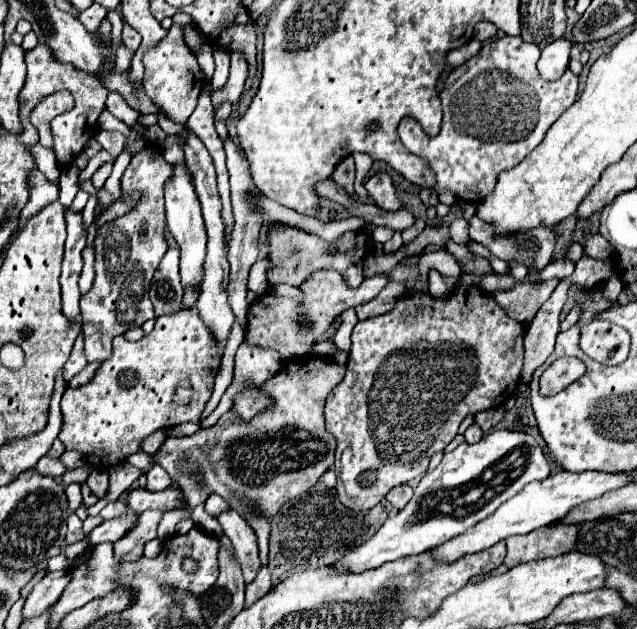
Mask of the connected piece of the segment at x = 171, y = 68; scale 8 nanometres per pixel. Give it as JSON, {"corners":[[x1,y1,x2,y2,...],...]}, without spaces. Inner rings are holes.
{"corners":[[172,24,167,36,157,46,153,46,143,54,143,66,145,66,145,76,143,76,145,94,173,120,187,122,187,118,197,106,197,98,205,88,207,78,201,72,195,54,185,44,181,24]]}

